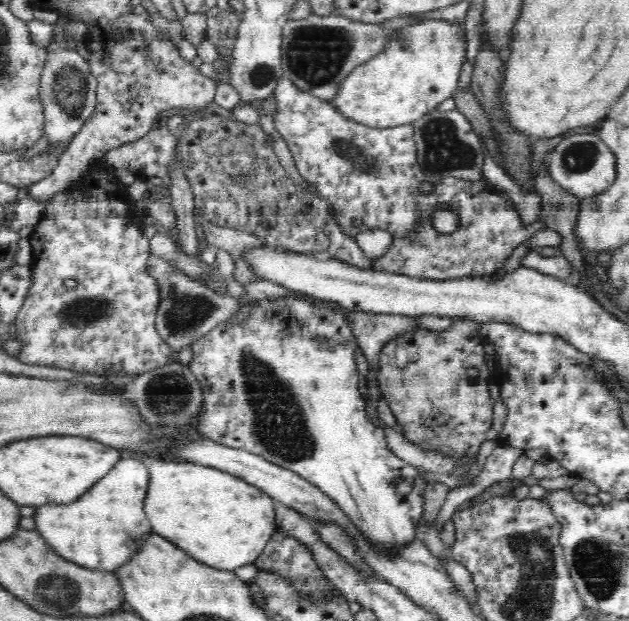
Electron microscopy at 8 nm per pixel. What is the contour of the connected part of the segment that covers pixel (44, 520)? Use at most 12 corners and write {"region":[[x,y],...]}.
{"region":[[123,456],[71,504],[39,505],[54,552],[114,572],[152,532],[150,474]]}

